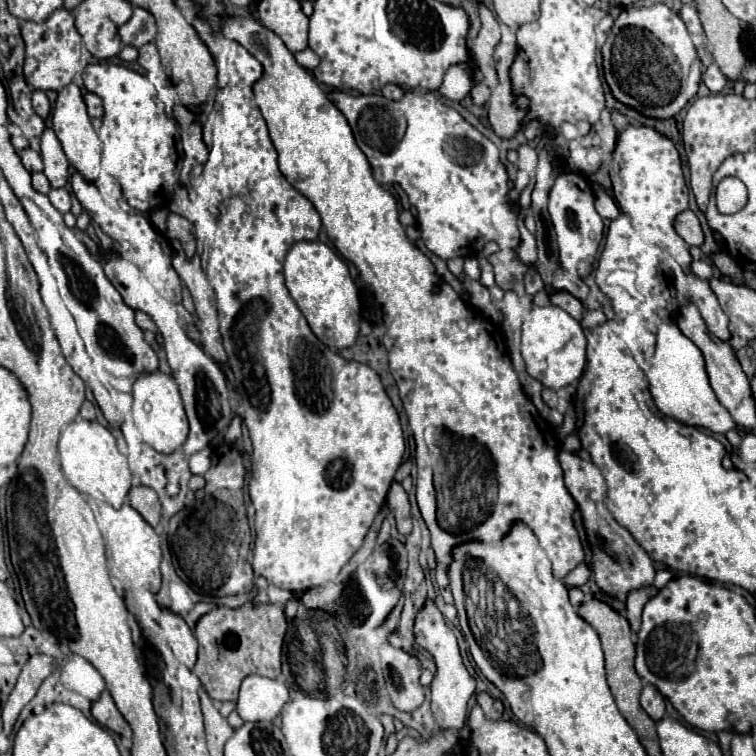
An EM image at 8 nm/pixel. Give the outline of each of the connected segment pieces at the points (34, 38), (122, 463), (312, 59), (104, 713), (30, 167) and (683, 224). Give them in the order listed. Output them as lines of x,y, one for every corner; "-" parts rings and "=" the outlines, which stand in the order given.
58,8
58,12
54,12
54,16
50,16
50,20
42,24
22,22
22,38
26,44
24,76
32,88
58,92
60,88
72,82
80,62
83,42
74,26
74,16
68,10
=
76,418
62,432
58,440
58,454
66,478
78,492
94,500
106,502
114,508
120,508
124,504
126,494
132,488
132,474
128,470
128,460
118,450
116,438
112,436
110,428
98,424
96,420
90,422
84,418
=
306,48
306,50
302,50
302,52
296,52
294,56
296,56
298,64
302,64
302,66
308,68
308,70
314,70
314,68
318,66
318,62
320,62
320,58
318,58
310,48
=
104,690
100,694
100,698
92,704
92,716
98,720
98,724
106,726
108,730
120,734
122,738
130,740
132,738
132,728
130,724
124,720
124,716
118,712
112,696
108,690
=
32,148
20,150
18,156
20,156
20,160
22,160
22,164
24,164
24,168
26,168
28,172
40,172
40,170
42,170
42,158
40,158
40,154
34,152
=
686,210
686,212
678,214
678,220
674,222
674,228
686,240
686,244
702,246
704,232
702,232
700,222
698,222
698,218
696,218
696,214
692,210

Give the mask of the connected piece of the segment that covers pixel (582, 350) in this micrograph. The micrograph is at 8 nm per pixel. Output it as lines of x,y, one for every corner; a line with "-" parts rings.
536,306
522,320
522,358
526,372
538,378
546,388
558,390
578,380
586,364
586,336
578,320
560,306

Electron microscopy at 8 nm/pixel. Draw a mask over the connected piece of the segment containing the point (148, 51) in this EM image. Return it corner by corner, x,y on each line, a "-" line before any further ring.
148,42
148,44
138,48
138,64
146,72
158,72
160,70
160,56
158,56
154,42

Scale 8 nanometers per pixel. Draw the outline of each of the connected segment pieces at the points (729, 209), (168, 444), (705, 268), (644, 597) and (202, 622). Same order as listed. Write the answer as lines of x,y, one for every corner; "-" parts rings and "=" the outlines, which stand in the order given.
728,176
728,178
720,180
720,184
716,188
716,204
722,214
734,214
734,212
742,210
746,206
746,200
748,200
746,186
740,178
=
162,372
142,374
134,382
132,396
134,396
134,406
132,406
134,424
140,430
142,440
158,452
178,450
188,436
188,420
184,414
184,404
182,404
176,380
168,374
162,374
=
694,260
691,264
691,271
700,279
709,279
713,276
712,266
705,260
=
648,586
648,588
640,588
640,590
634,590
630,592
626,599
626,618
630,622
630,628
634,632
640,630
640,614
642,614
642,608
644,604
656,594
658,590
654,586
=
246,602
240,608
220,606
204,614
194,626
194,634
198,638
198,662
194,666
194,674
200,678
208,696
220,702
236,700
240,682
250,672
278,678
286,628
288,622
284,606
280,604
254,606
252,602

